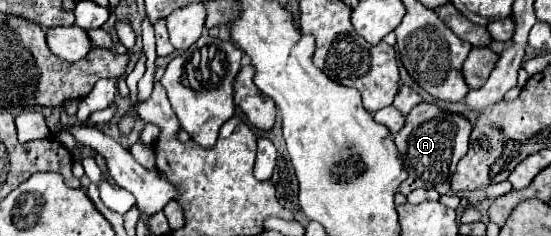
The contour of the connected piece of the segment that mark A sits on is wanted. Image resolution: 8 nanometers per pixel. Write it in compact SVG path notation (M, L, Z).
M420 102L418 106L414 106L410 110L410 114L406 116L404 128L394 136L394 144L408 170L408 178L404 180L404 184L400 184L400 192L408 196L416 188L434 188L440 194L456 194L456 196L468 198L472 206L486 200L484 190L452 192L452 188L450 188L450 176L454 174L456 164L468 152L470 130L472 130L472 126L468 124L468 120L464 120L462 116L456 116L456 114L442 112L436 104Z

